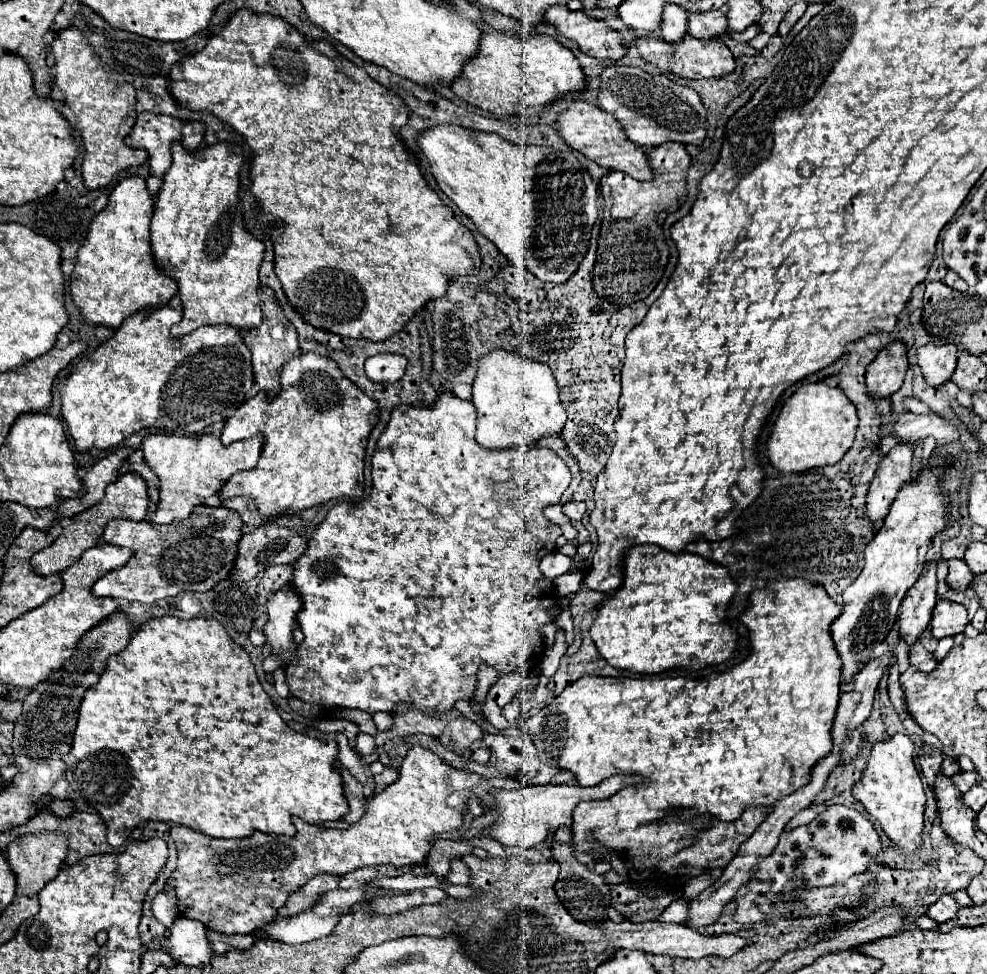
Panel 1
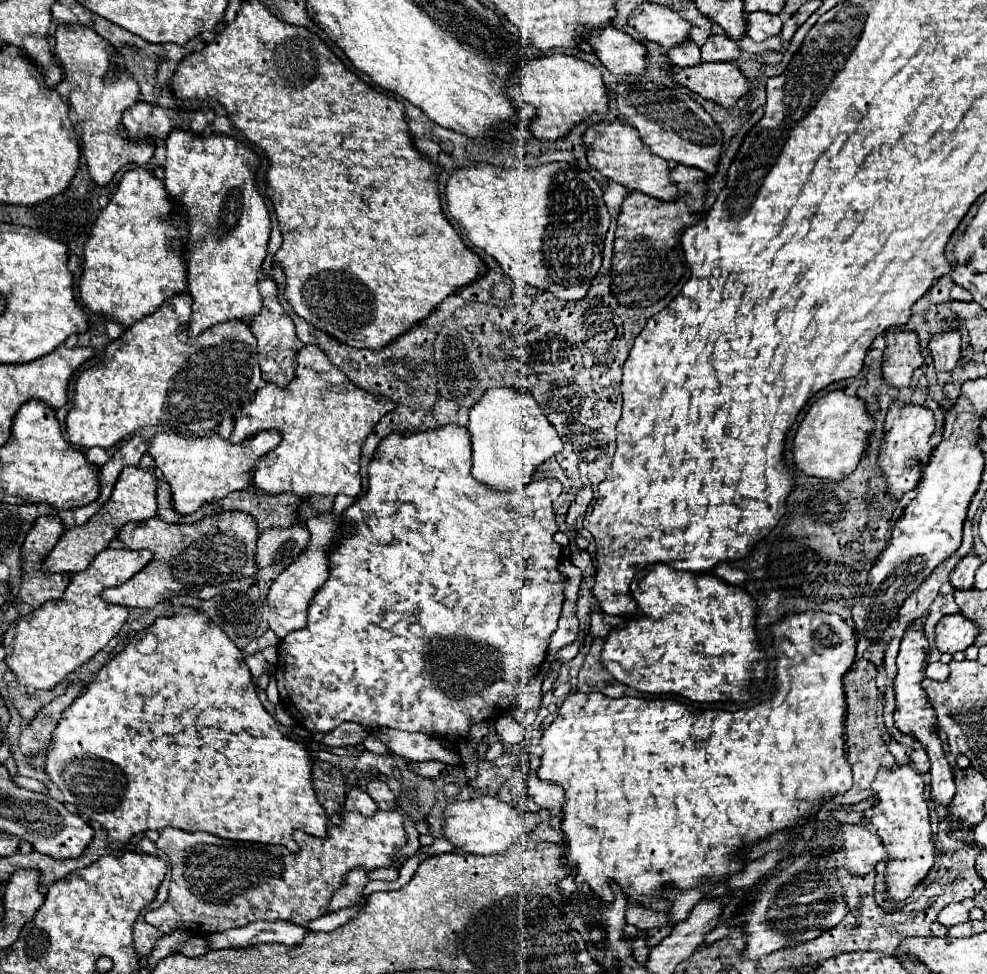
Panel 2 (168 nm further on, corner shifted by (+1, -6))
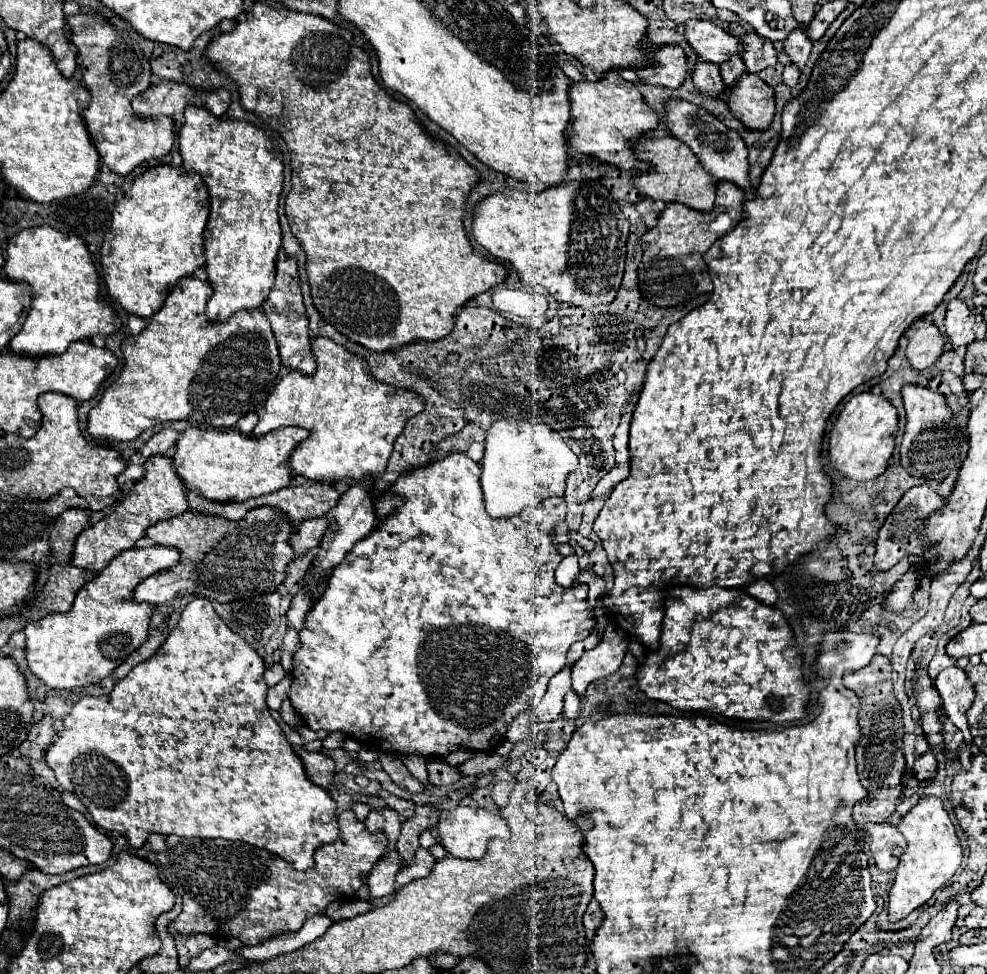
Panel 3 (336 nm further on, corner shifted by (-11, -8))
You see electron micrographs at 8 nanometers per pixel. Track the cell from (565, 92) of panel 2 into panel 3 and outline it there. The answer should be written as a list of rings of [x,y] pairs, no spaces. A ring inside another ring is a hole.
[[[607,71],[597,81],[571,81],[567,95],[571,103],[571,121],[565,137],[567,143],[575,147],[575,151],[597,157],[599,161],[611,163],[621,169],[649,169],[649,165],[633,157],[631,147],[645,131],[657,127],[659,115],[645,105],[641,93],[633,87],[633,83],[621,79],[617,71]]]

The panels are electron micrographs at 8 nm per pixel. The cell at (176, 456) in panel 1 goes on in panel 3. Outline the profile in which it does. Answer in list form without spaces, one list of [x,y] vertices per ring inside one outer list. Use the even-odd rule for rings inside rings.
[[[279,427],[263,437],[243,435],[235,429],[229,431],[205,431],[185,429],[175,445],[173,465],[177,475],[193,485],[197,493],[209,501],[245,501],[251,497],[273,493],[275,489],[287,487],[291,479],[289,455],[295,447],[307,439],[307,431],[299,427]]]

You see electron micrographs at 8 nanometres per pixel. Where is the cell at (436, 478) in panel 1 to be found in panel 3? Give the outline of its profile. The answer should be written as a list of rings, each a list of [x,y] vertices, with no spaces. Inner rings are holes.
[[[447,453],[443,459],[437,459],[437,461],[429,461],[427,465],[419,465],[417,469],[411,469],[411,471],[405,471],[399,475],[399,479],[391,485],[389,493],[391,495],[401,495],[403,497],[403,505],[399,505],[397,509],[393,509],[383,521],[379,521],[375,525],[375,529],[361,541],[357,543],[357,547],[353,547],[353,551],[349,551],[349,559],[345,559],[345,563],[341,563],[341,567],[337,567],[337,571],[333,571],[333,575],[329,575],[329,581],[327,581],[327,587],[323,591],[323,595],[313,603],[313,611],[309,611],[309,619],[307,619],[307,625],[305,625],[305,631],[299,631],[299,641],[301,641],[301,647],[295,651],[295,659],[293,659],[293,669],[291,669],[291,691],[289,691],[289,699],[291,699],[291,705],[295,707],[295,711],[301,715],[301,719],[305,721],[305,725],[313,731],[319,731],[319,729],[325,729],[327,733],[333,733],[333,731],[341,731],[345,733],[347,737],[351,739],[357,739],[361,745],[365,745],[367,749],[377,749],[377,751],[387,751],[387,753],[423,753],[423,755],[437,755],[437,757],[447,757],[449,753],[453,751],[459,751],[459,749],[467,749],[467,751],[495,751],[501,741],[505,739],[505,733],[509,729],[509,723],[525,709],[529,707],[535,707],[543,695],[545,695],[545,689],[547,689],[547,683],[549,679],[561,671],[561,667],[565,665],[565,655],[567,655],[567,649],[575,643],[575,641],[581,641],[585,639],[591,629],[593,629],[593,615],[589,613],[589,607],[587,607],[587,593],[583,589],[583,585],[573,585],[573,587],[561,587],[555,583],[555,569],[557,565],[561,563],[563,555],[559,555],[557,551],[557,543],[553,541],[555,535],[555,527],[559,523],[565,521],[565,501],[563,497],[549,497],[545,499],[543,503],[531,507],[531,509],[525,509],[523,513],[519,515],[513,515],[513,517],[505,517],[505,519],[495,519],[495,517],[489,517],[489,513],[485,511],[485,505],[483,505],[483,491],[481,491],[481,485],[479,485],[479,477],[481,477],[481,463],[473,461],[467,453]]]

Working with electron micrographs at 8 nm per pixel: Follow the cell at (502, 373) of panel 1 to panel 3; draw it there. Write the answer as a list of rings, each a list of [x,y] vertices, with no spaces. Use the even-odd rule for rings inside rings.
[[[499,419],[495,421],[487,433],[485,433],[485,457],[483,457],[483,475],[481,475],[481,487],[483,487],[483,495],[485,495],[485,509],[491,517],[511,517],[511,515],[517,515],[521,513],[525,507],[529,505],[537,505],[541,503],[543,499],[547,497],[553,497],[553,495],[565,495],[565,477],[569,471],[573,471],[577,467],[577,455],[569,449],[569,445],[565,443],[565,439],[559,435],[559,431],[553,431],[549,425],[545,423],[531,423],[531,421],[525,421],[525,419]]]

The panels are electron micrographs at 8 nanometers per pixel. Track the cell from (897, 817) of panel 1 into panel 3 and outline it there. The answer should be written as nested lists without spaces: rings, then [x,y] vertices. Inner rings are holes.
[[[935,795],[919,797],[917,805],[897,823],[897,829],[903,833],[907,847],[901,853],[897,867],[897,877],[889,891],[889,919],[899,921],[907,917],[913,909],[925,905],[931,895],[941,889],[961,865],[963,851],[959,847],[955,827],[943,807],[943,801]]]

